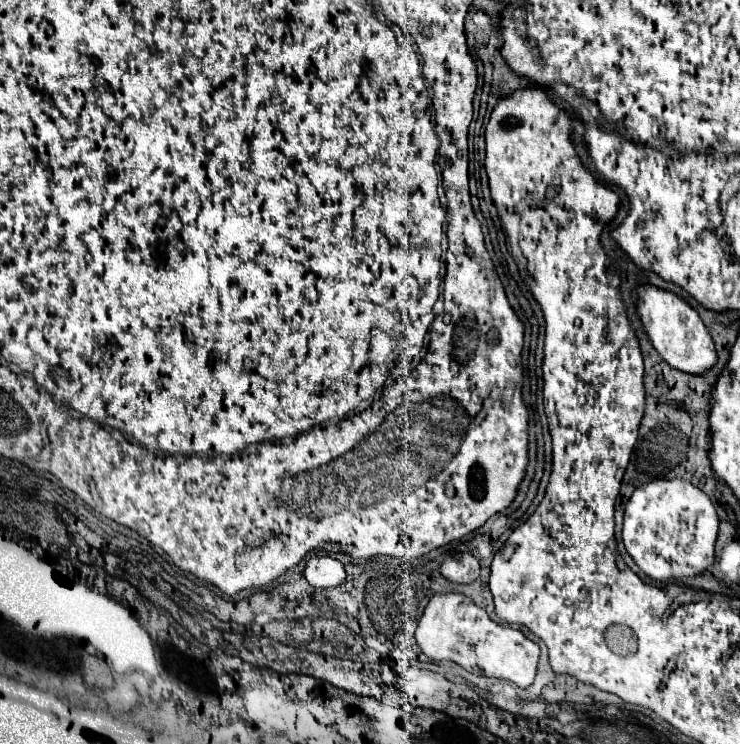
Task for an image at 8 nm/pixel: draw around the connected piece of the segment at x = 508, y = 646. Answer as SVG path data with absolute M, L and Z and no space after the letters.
M460 593L434 595L416 627L416 641L432 661L452 661L472 675L496 677L522 689L530 687L538 667L538 645L510 625L494 623L484 609Z

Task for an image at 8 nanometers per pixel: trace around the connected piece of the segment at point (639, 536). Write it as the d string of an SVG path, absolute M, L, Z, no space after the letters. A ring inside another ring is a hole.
M656 479L640 485L626 503L624 547L634 563L656 581L692 579L714 565L718 515L704 491L684 479Z

